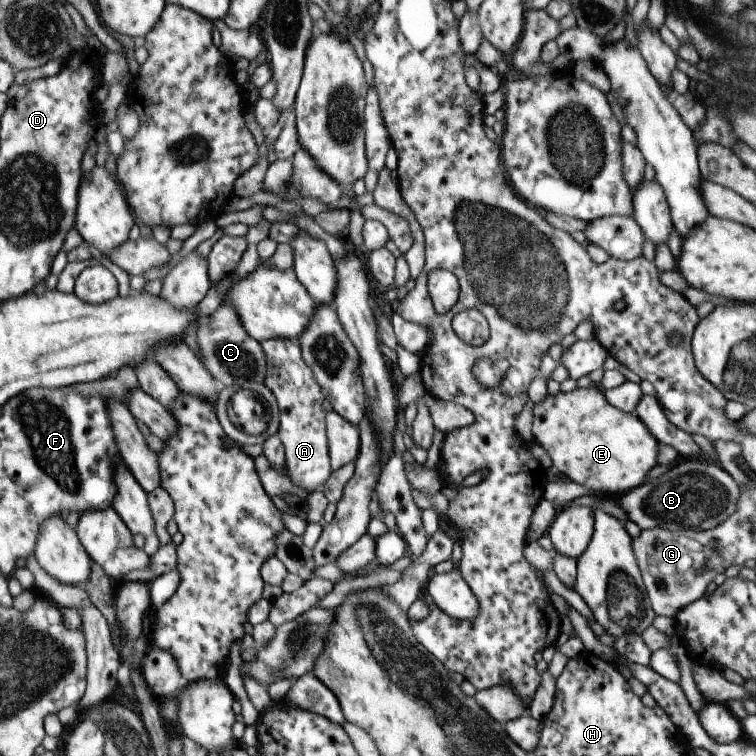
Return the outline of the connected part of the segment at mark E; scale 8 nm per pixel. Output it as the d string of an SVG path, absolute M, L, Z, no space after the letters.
M575 388L572 392L557 392L555 396L547 395L543 402L533 404L533 420L531 420L531 434L534 443L547 452L551 460L551 469L570 482L584 486L589 490L598 490L606 495L618 497L635 486L647 484L646 475L657 465L657 454L660 443L651 436L634 413L627 414L617 410L605 400L599 388Z

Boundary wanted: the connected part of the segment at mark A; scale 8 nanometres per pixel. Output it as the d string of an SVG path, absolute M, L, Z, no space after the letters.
M275 338L263 340L260 346L267 362L265 380L263 380L261 387L266 388L273 394L278 408L279 419L276 434L283 446L284 466L287 468L293 484L299 486L299 488L303 488L305 492L312 493L316 490L323 489L325 480L327 480L332 470L329 466L327 436L325 436L326 412L321 407L323 394L321 394L321 390L317 386L317 380L313 378L311 368L301 359L300 349L297 343L287 340L287 338Z

